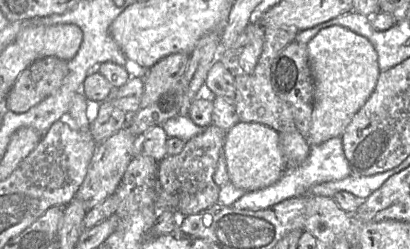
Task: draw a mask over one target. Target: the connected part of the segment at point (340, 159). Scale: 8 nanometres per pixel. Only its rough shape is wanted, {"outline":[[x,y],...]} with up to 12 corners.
{"outline":[[342,138],[310,145],[305,161],[245,193],[233,207],[262,210],[350,175]]}

